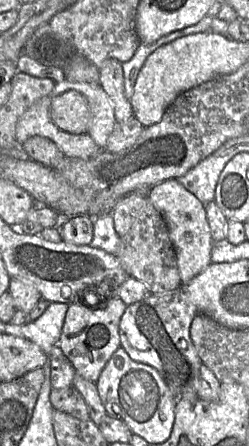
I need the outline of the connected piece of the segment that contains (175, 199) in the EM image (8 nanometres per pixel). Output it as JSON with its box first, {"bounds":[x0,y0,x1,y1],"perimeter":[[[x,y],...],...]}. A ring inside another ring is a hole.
{"bounds":[147,178,213,284],"perimeter":[[[171,178],[152,186],[147,191],[147,199],[164,218],[173,243],[182,284],[188,283],[211,264],[213,246],[205,205],[176,178]]]}

